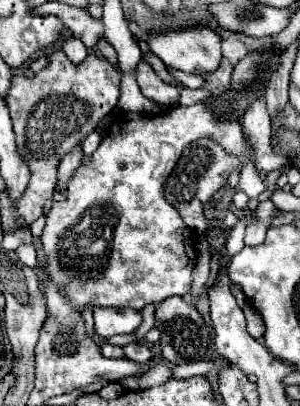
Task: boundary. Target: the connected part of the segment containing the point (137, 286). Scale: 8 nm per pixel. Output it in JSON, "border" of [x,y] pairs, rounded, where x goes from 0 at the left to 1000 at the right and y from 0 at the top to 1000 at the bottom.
{"border":[[[673,254],[633,264],[587,259],[527,283],[407,278],[313,372],[307,401],[293,411],[260,411],[227,456],[220,500],[173,505],[133,584],[153,628],[153,658],[140,658],[140,672],[173,687],[173,697],[227,732],[233,746],[253,751],[260,771],[273,771],[280,756],[440,756],[467,766],[480,751],[527,746],[567,727],[613,732],[633,722],[660,579],[620,559],[593,515],[553,495],[547,456],[573,431],[613,362],[680,333],[713,337],[753,372],[813,397],[813,416],[800,421],[800,466],[827,485],[853,490],[887,466],[887,451],[847,416],[847,397],[820,382],[800,308],[720,298]]]}

